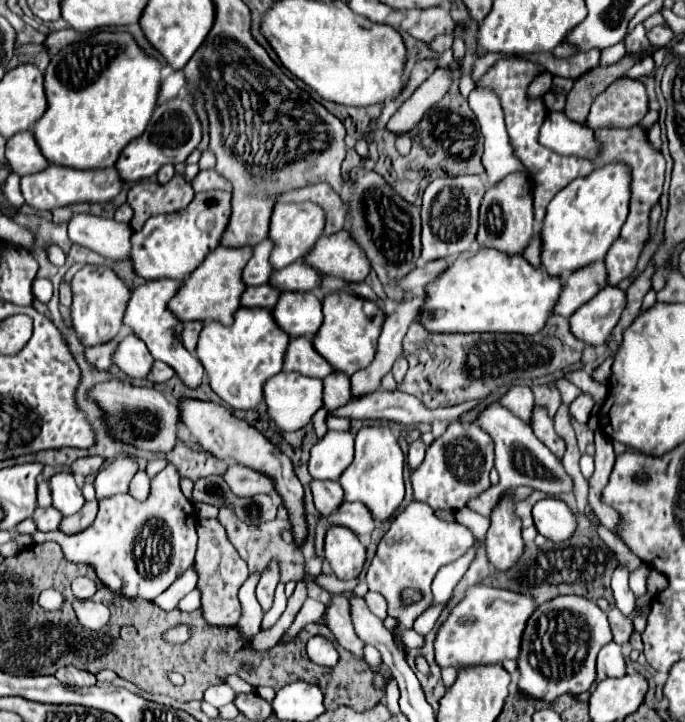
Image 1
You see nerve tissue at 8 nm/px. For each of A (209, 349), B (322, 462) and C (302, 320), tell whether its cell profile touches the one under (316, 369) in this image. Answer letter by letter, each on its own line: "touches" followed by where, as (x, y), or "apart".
A: touches (285, 354)
B: apart
C: touches (302, 336)

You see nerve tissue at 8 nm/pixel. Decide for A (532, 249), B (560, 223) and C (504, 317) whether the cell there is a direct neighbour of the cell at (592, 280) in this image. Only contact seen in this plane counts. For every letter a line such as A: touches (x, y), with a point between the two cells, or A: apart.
A: apart
B: touches (583, 266)
C: touches (559, 294)

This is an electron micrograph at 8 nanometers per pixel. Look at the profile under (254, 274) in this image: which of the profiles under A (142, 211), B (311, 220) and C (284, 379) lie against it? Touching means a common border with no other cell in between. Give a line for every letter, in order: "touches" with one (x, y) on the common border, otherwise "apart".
A: apart
B: touches (271, 252)
C: apart

